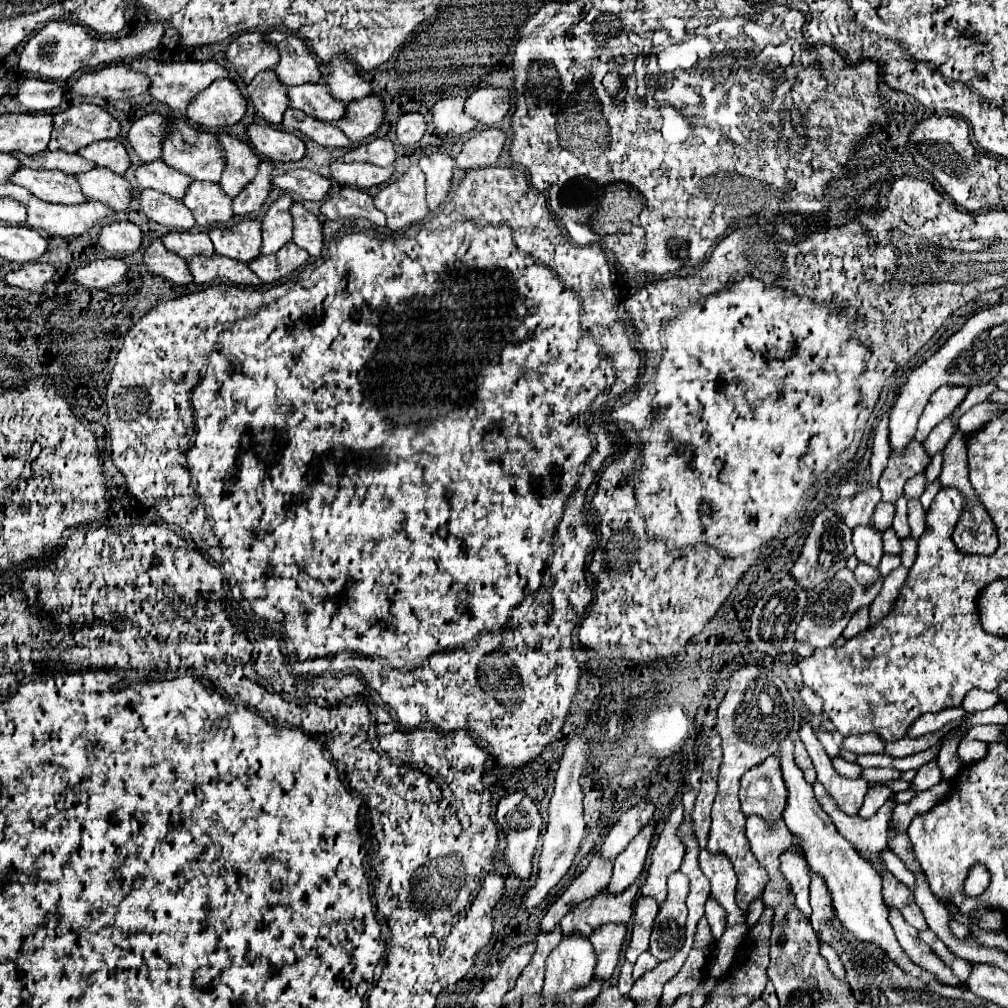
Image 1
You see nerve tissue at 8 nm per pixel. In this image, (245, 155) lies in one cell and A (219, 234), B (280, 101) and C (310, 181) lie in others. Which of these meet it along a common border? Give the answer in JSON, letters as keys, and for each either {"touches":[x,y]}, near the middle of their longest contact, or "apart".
{"A":"apart","B":"apart","C":"apart"}

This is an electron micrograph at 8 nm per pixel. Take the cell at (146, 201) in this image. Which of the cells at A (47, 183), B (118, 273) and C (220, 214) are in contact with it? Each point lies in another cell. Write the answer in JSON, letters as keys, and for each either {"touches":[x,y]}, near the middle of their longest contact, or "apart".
{"A":"apart","B":"apart","C":{"touches":[190,211]}}

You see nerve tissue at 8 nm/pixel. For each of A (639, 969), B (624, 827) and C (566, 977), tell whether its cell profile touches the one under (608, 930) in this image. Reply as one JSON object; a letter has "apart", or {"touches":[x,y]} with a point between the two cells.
{"A":"apart","B":"apart","C":{"touches":[595,954]}}

